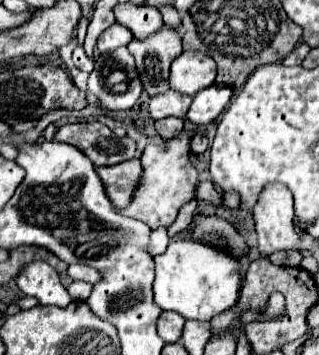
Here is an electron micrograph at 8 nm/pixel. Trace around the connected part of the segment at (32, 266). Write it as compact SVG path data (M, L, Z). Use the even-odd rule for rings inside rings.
M32 261L16 277L16 285L24 295L36 297L40 305L58 305L66 307L72 303L72 297L62 287L58 273L46 261Z

